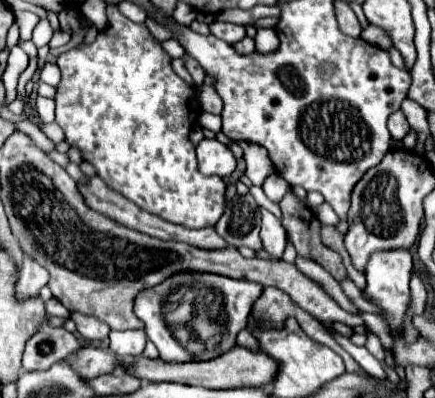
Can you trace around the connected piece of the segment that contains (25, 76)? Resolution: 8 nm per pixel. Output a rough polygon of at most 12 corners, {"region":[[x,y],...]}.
{"region":[[38,56],[32,58],[19,78],[17,93],[28,100],[25,86],[38,68]]}

